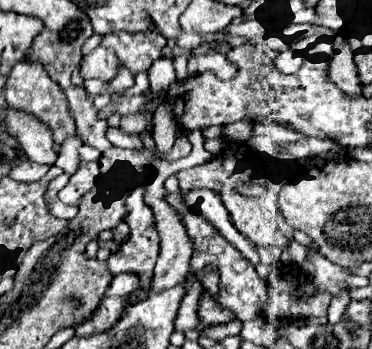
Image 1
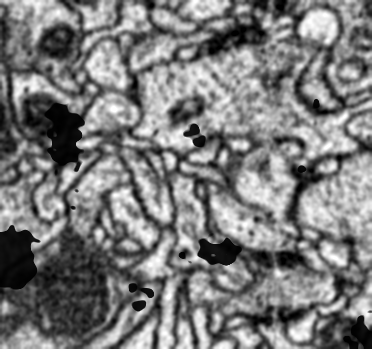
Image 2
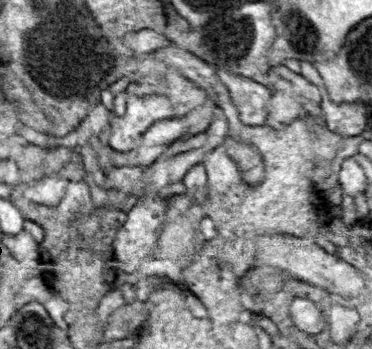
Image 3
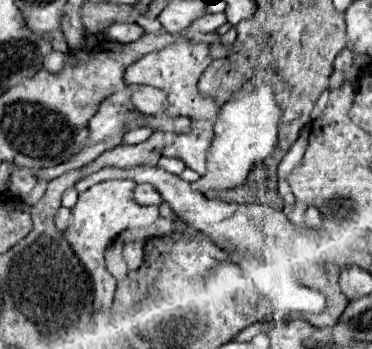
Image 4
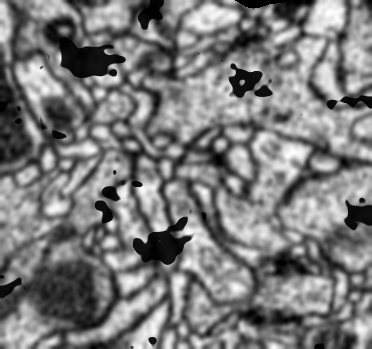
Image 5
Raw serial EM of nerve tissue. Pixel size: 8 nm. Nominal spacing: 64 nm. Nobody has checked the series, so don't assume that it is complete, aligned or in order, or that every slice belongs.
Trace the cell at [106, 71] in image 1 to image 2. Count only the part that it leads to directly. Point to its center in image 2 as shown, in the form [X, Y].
[106, 66]

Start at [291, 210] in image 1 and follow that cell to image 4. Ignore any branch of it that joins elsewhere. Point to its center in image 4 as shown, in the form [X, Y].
[335, 176]

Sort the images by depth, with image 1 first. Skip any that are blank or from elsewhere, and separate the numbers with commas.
1, 5, 2, 3, 4

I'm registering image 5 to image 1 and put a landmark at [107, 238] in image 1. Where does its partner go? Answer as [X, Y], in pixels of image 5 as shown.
[101, 233]

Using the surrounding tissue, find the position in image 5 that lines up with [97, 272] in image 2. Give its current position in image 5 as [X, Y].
[91, 267]

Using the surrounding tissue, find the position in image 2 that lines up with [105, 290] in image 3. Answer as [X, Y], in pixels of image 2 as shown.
[300, 264]

